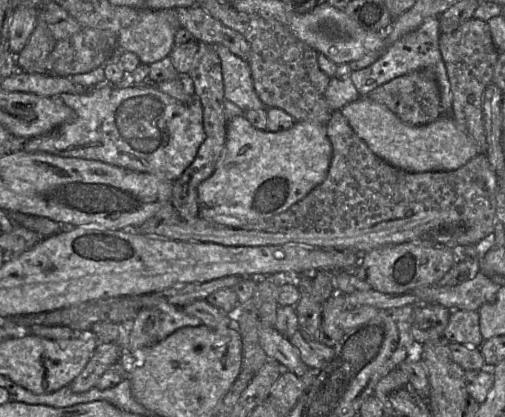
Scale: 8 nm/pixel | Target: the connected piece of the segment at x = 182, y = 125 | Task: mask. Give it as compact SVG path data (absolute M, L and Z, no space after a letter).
M104 66L86 74L77 74L69 78L72 82L92 87L92 89L84 94L60 94L59 99L73 110L73 118L47 134L28 139L23 146L23 151L27 153L45 152L61 157L97 160L118 167L152 173L172 182L179 178L192 163L200 145L205 140L203 106L196 94L190 103L184 104L151 84L119 88L106 81Z

